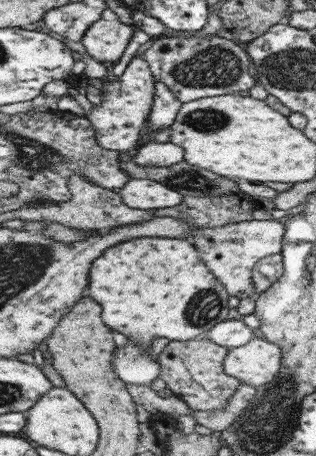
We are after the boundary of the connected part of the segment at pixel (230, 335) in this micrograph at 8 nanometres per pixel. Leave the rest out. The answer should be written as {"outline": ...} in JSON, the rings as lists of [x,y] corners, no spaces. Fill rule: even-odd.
{"outline":[[[240,318],[221,321],[210,328],[202,338],[215,342],[216,345],[222,345],[226,349],[240,347],[244,345],[250,338],[254,337],[252,329],[248,328]]]}

